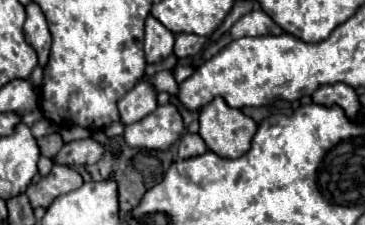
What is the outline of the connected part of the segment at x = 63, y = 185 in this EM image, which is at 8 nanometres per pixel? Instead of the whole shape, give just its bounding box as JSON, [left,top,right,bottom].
[25,163,83,207]

